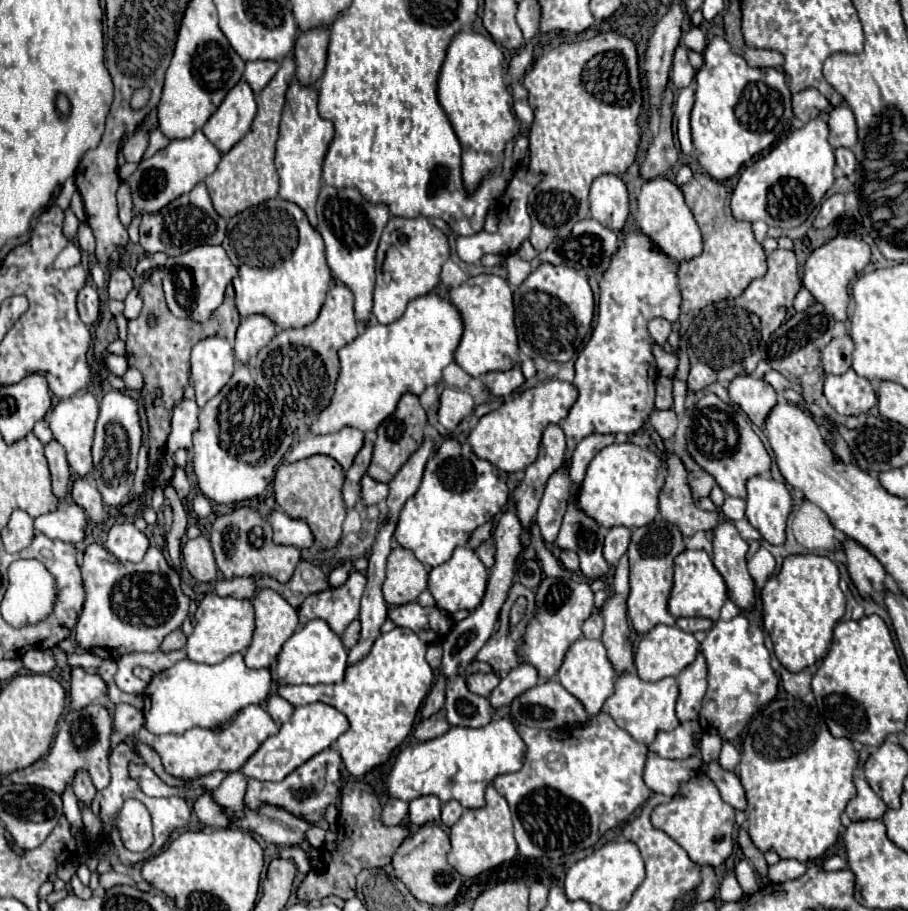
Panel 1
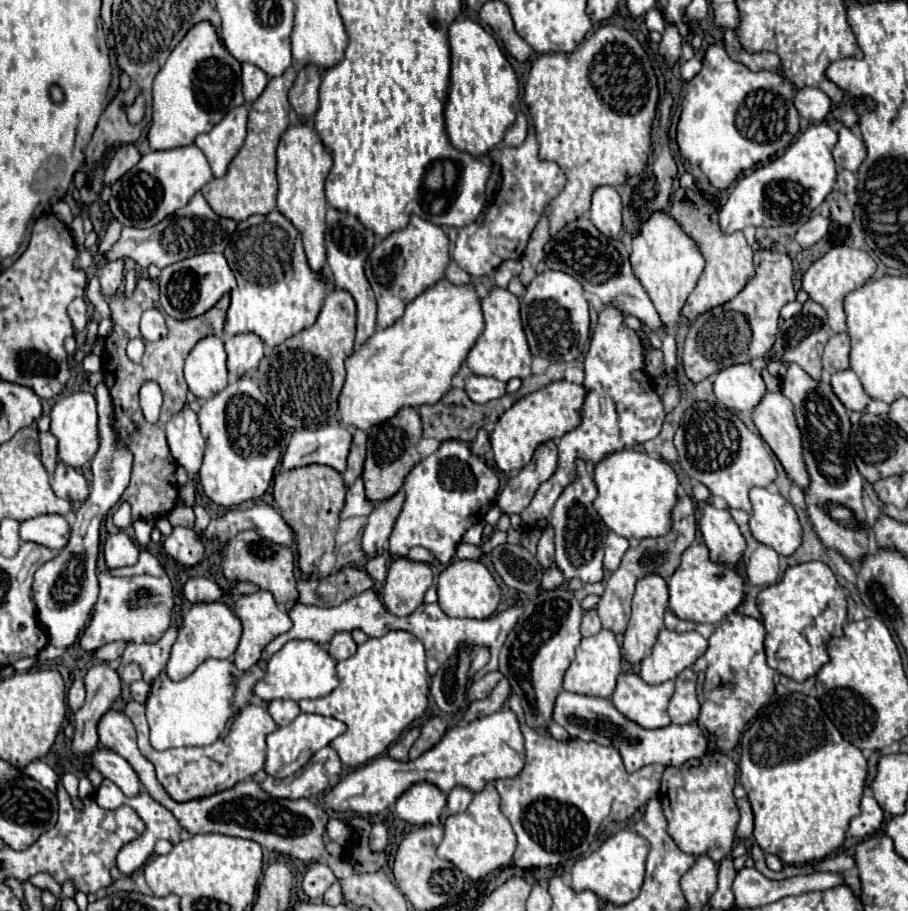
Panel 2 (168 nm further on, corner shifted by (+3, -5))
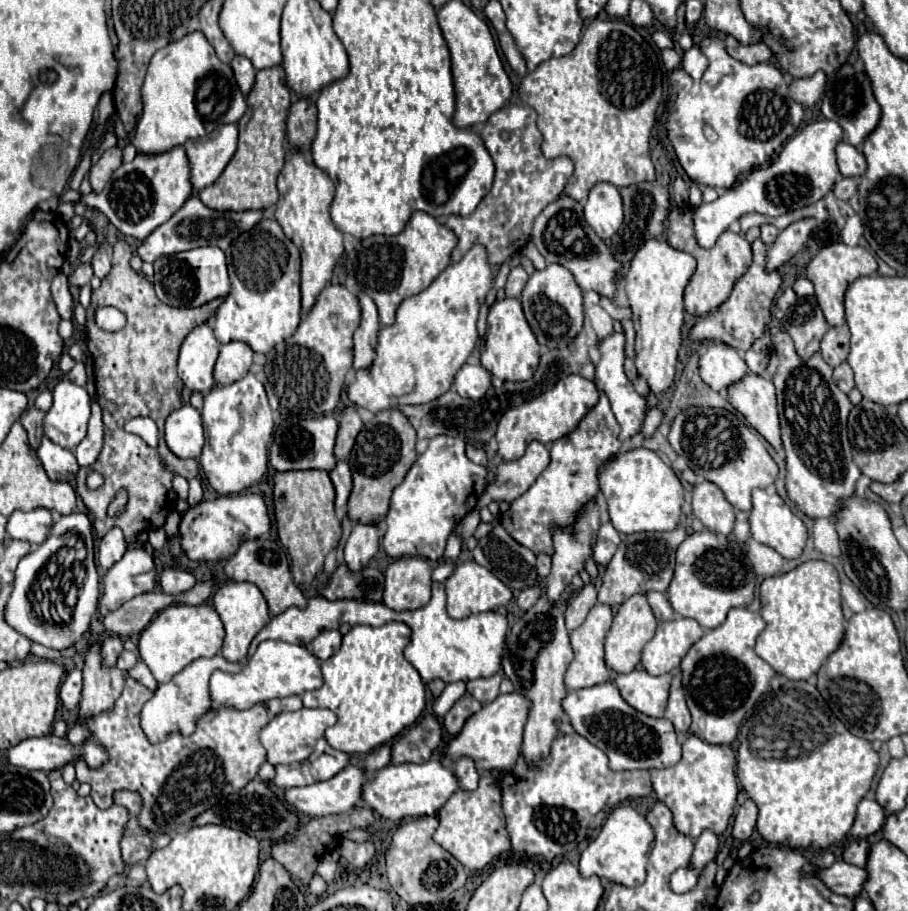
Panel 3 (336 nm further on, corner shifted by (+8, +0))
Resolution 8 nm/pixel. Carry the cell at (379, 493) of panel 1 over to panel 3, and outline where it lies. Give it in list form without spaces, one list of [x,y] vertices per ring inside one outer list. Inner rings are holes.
[[[336,462],[336,466],[330,470],[330,478],[332,484],[336,488],[336,508],[346,506],[350,490],[352,490],[352,472],[350,466],[346,462]]]

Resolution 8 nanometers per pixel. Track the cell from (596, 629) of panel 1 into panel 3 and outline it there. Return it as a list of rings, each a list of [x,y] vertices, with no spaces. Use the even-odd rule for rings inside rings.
[[[590,582],[590,584],[584,584],[584,588],[580,590],[580,594],[568,602],[564,616],[566,616],[566,626],[568,626],[570,632],[576,630],[586,620],[588,610],[596,604],[596,594],[598,594],[598,590]]]

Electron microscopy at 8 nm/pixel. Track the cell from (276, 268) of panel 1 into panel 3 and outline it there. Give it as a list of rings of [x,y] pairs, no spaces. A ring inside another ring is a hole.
[[[262,220],[250,232],[238,236],[238,240],[226,250],[228,258],[228,274],[232,282],[232,292],[216,310],[214,334],[220,344],[228,344],[232,340],[248,344],[258,354],[268,354],[272,346],[290,338],[300,324],[300,252],[298,248],[284,236],[280,224],[276,220]]]

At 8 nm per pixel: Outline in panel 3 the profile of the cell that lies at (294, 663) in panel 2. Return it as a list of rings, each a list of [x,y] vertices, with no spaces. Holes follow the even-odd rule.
[[[264,640],[258,644],[256,652],[248,658],[246,666],[236,672],[228,674],[222,670],[216,670],[210,678],[210,700],[214,704],[246,710],[256,704],[266,704],[274,698],[286,698],[292,694],[302,694],[306,690],[316,690],[324,684],[320,662],[318,658],[308,652],[304,646],[282,642],[282,640]]]

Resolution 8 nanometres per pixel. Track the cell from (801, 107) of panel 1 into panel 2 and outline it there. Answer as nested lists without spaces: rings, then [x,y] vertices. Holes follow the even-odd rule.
[[[803,87],[795,93],[795,107],[799,111],[799,115],[803,119],[807,119],[809,123],[819,123],[823,121],[833,105],[831,105],[831,99],[821,91],[821,89],[815,89],[815,87]]]

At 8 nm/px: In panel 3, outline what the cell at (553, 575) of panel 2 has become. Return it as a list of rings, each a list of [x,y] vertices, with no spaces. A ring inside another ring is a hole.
[[[532,586],[532,588],[526,588],[520,592],[520,596],[516,598],[520,610],[530,610],[534,604],[536,604],[536,598],[540,598],[540,588],[538,586]]]

